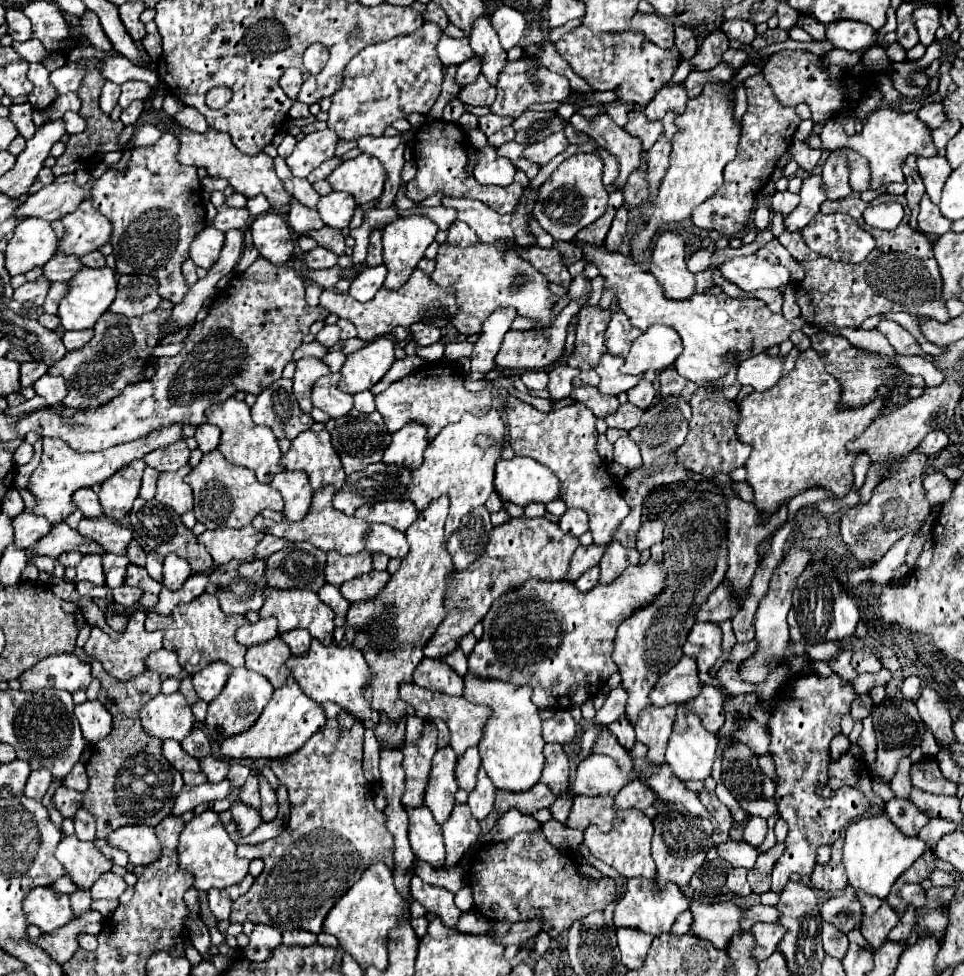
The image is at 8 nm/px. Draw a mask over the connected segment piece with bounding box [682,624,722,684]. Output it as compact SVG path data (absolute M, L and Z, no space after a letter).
M694 624L682 648L684 654L694 656L698 660L700 678L704 684L714 684L714 678L710 676L708 670L716 664L720 656L720 642L722 642L722 632L716 624Z

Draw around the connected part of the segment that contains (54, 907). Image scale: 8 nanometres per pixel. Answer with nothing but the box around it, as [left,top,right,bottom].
[22,888,74,932]

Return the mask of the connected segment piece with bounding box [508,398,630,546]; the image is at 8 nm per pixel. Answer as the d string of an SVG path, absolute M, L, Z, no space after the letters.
M508 398L508 436L510 436L510 446L516 452L516 456L528 456L538 460L540 464L548 466L560 480L560 500L566 502L568 508L580 508L588 514L590 518L590 532L594 536L596 544L610 544L614 532L618 530L620 522L630 514L628 504L624 502L620 494L618 482L608 474L608 464L602 462L598 450L596 450L596 418L584 404L570 404L560 410L550 410L550 412L538 412L534 406L518 400L518 398Z

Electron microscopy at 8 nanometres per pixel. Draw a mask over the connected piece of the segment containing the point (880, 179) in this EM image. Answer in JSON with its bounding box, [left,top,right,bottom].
[820,106,936,190]

